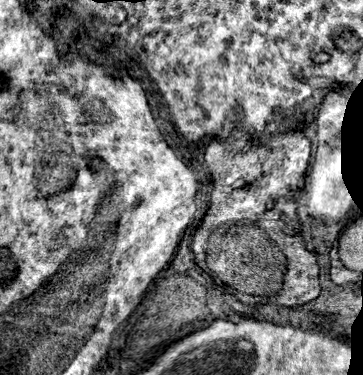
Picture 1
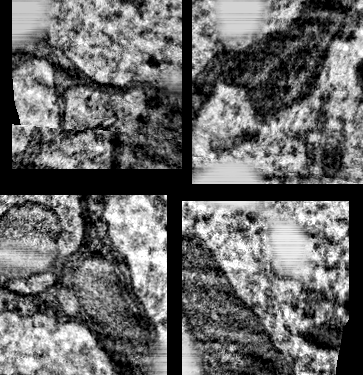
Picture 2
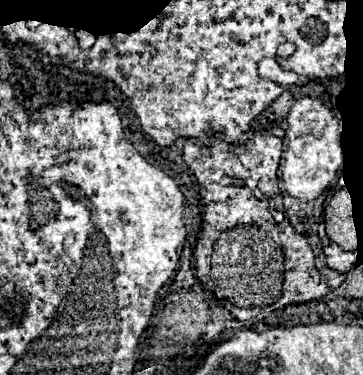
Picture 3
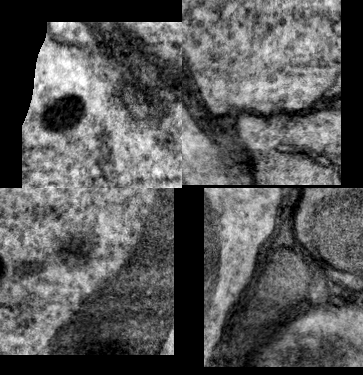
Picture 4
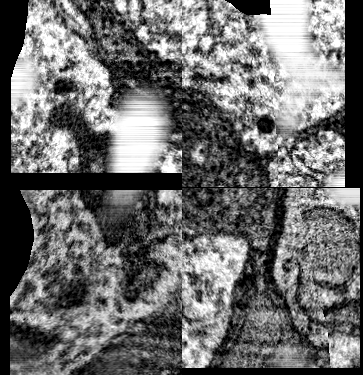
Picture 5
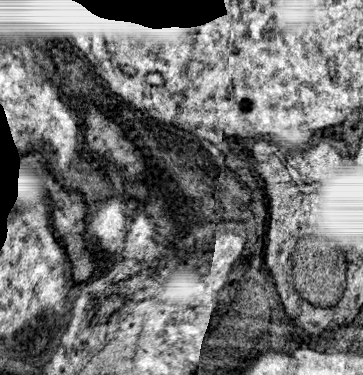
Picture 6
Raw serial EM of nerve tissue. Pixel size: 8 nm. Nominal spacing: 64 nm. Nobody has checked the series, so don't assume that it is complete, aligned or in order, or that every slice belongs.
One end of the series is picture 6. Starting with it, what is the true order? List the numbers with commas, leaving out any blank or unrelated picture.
6, 5, 2, 4, 3, 1

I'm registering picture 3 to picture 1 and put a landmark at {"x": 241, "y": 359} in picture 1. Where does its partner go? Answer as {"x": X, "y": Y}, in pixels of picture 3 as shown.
{"x": 267, "y": 370}

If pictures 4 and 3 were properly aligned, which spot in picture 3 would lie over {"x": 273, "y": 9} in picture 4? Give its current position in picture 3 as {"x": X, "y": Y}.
{"x": 208, "y": 33}

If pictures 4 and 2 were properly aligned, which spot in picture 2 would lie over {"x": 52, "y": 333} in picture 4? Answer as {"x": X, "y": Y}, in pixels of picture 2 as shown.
{"x": 297, "y": 367}

